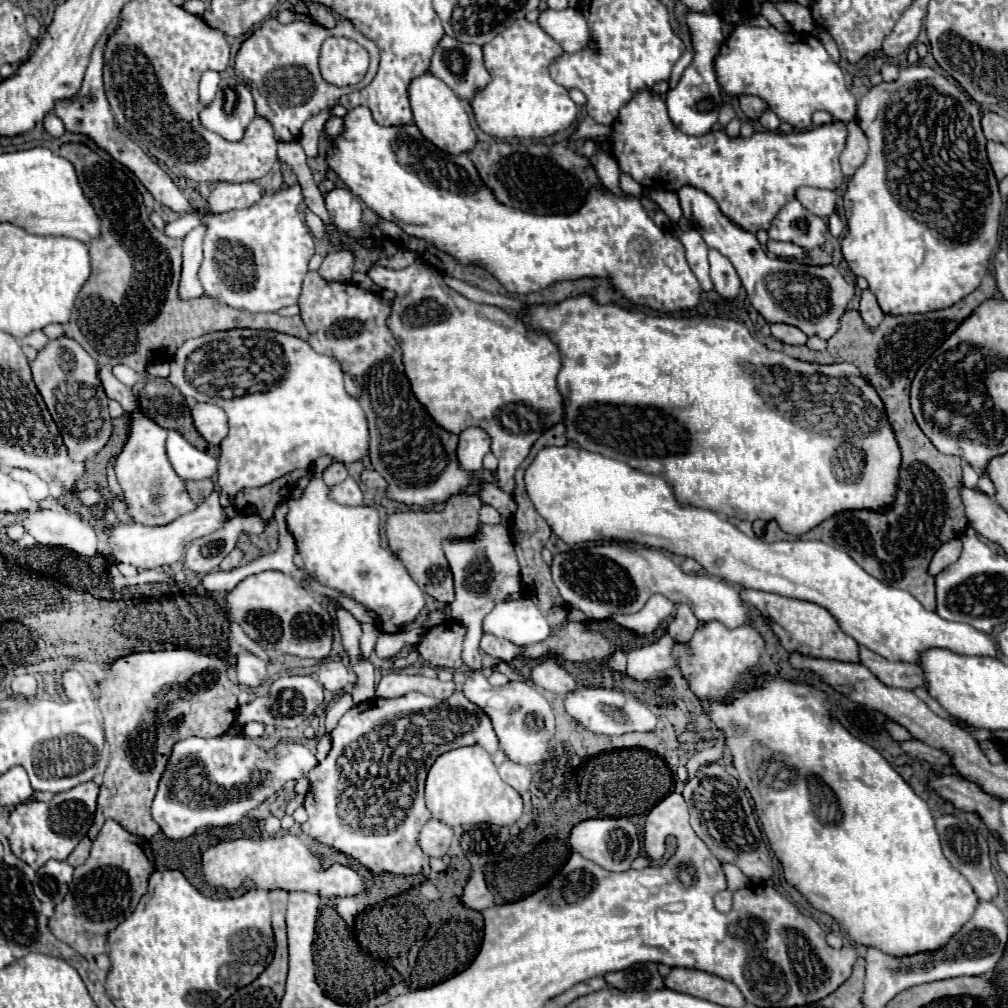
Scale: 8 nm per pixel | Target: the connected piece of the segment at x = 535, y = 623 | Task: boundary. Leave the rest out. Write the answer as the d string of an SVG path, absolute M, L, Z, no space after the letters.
M520 598L496 604L496 608L484 618L484 632L518 646L530 646L548 638L550 624L534 600Z

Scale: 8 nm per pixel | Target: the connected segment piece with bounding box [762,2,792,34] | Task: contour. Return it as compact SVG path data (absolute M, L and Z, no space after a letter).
M764 2L764 4L762 4L762 16L764 16L776 30L780 30L780 32L784 32L784 34L792 32L790 24L788 24L788 22L782 18L782 14L772 6L772 2Z

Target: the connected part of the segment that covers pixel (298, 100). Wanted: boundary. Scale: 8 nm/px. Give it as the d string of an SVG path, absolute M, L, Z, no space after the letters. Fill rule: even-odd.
M268 18L262 22L262 26L240 46L236 54L236 74L246 82L250 88L254 100L256 100L256 112L272 122L276 140L296 140L300 136L302 124L316 116L318 112L332 108L340 102L340 96L350 94L354 90L360 90L372 82L378 68L378 48L372 40L368 40L362 32L354 28L350 20L338 20L332 30L316 24L316 22L304 22L294 20L290 24L280 24L276 18ZM328 36L344 36L352 38L358 44L362 44L370 54L370 70L366 72L364 80L350 88L334 88L332 84L326 84L318 70L318 50Z

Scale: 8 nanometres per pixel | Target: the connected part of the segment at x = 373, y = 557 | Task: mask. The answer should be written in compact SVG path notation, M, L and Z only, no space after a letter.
M312 478L306 486L302 498L288 502L290 510L286 516L286 526L292 532L298 552L304 558L304 566L308 572L314 572L318 580L330 588L340 590L346 596L352 596L354 600L362 602L366 608L374 610L378 614L378 628L384 632L396 632L400 626L410 624L416 620L418 612L424 606L424 592L418 588L418 584L410 578L398 556L394 556L382 536L380 536L380 516L378 510L372 506L340 506L328 498L328 486L322 478Z

